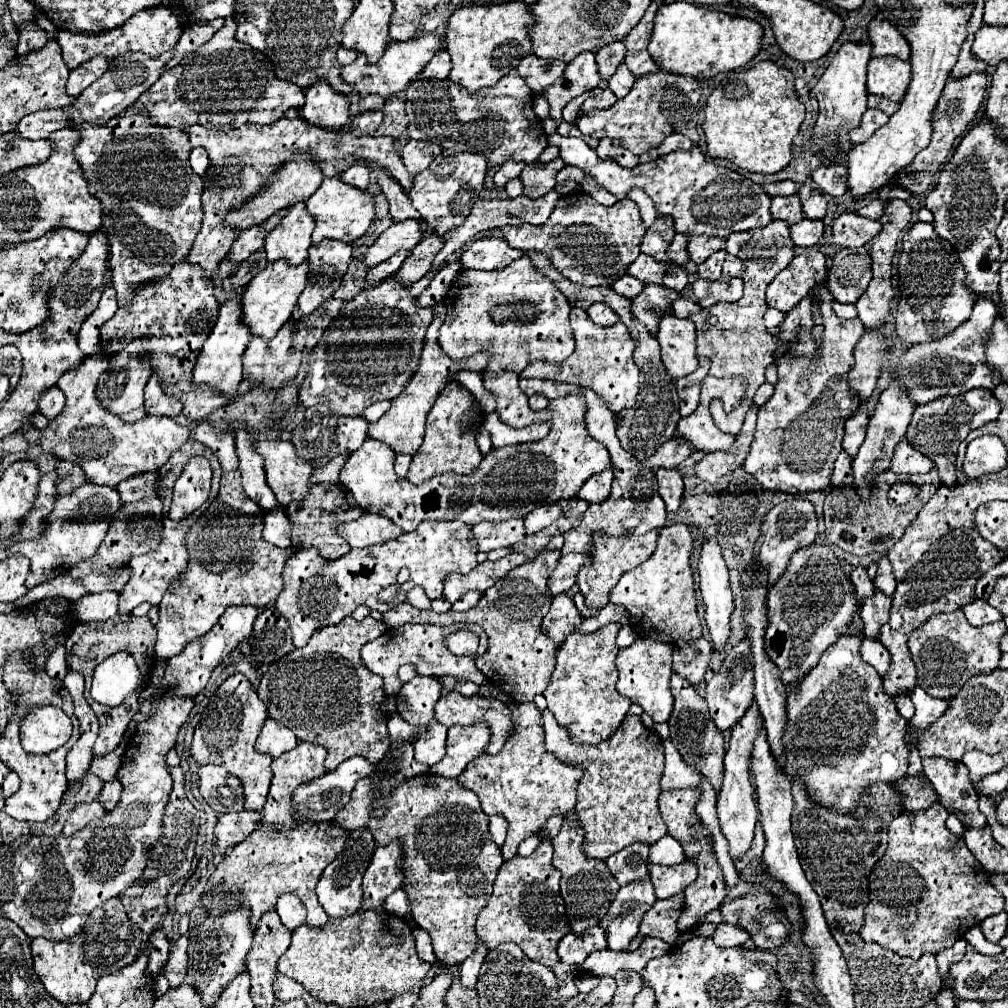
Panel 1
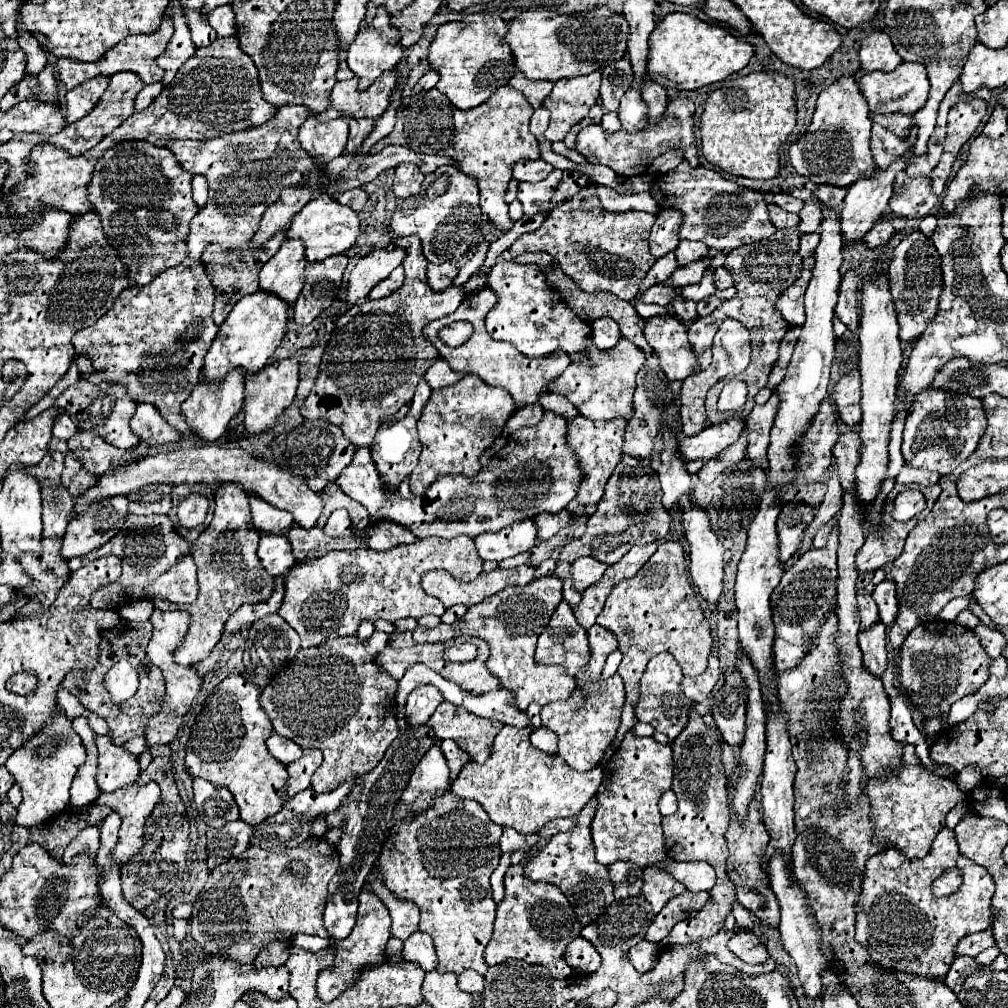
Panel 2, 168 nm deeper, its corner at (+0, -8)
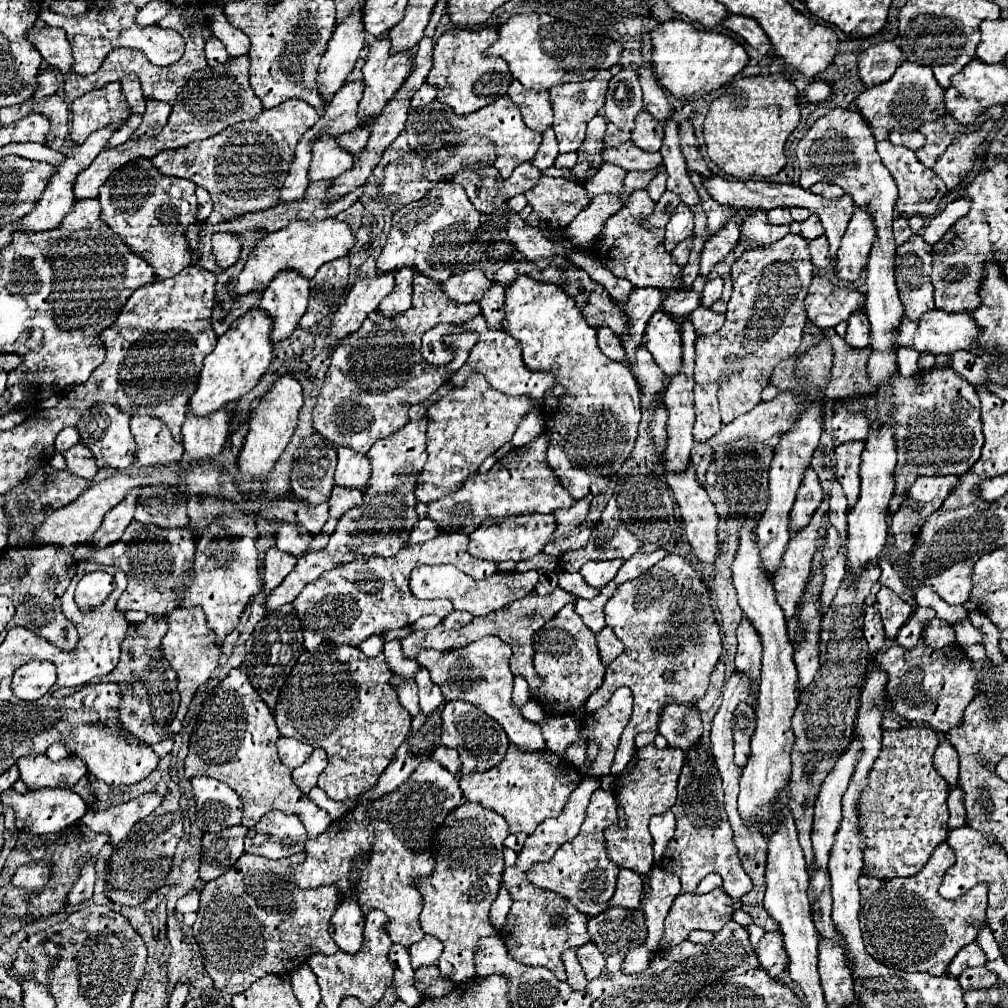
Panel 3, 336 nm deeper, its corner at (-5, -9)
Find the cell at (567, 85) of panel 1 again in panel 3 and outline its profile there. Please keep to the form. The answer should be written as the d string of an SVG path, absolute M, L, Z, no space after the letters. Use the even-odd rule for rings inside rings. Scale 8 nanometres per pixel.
M601 70L595 78L591 78L587 82L561 84L561 86L553 86L549 90L551 108L553 108L553 130L555 130L555 136L559 142L559 152L577 152L579 150L579 146L585 140L587 122L593 116L597 116L597 112L605 104L605 92L607 92L607 84L611 78L613 78L611 70Z

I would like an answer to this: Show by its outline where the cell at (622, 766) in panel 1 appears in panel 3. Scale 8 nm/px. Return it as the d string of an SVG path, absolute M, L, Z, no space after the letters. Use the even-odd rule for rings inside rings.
M649 744L647 748L641 748L635 758L627 764L627 768L615 778L613 794L617 798L617 804L623 808L627 816L627 828L619 830L617 824L609 826L605 830L607 840L607 854L613 862L617 862L619 868L629 868L637 874L647 874L653 866L653 838L649 834L649 818L653 814L667 812L677 798L677 780L681 774L681 766L685 760L685 752L675 748L659 750L655 744Z

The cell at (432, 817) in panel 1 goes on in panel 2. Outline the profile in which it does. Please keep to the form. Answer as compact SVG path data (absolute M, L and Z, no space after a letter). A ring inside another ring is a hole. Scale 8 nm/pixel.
M452 791L442 795L432 795L432 805L424 811L412 813L396 823L390 831L390 837L384 843L384 849L378 859L378 869L384 877L386 887L404 901L412 901L420 909L420 931L426 931L434 939L438 953L438 971L452 971L460 975L466 969L486 973L488 965L484 963L482 951L490 941L496 903L492 899L490 875L498 867L500 847L498 839L502 827L494 825L486 811L472 799L460 799Z

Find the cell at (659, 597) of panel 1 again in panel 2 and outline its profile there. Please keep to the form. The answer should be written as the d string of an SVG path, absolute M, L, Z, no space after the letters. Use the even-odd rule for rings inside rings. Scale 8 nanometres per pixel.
M664 541L648 563L638 571L634 579L620 581L606 599L602 613L598 615L598 625L610 629L618 637L618 647L624 659L618 673L626 685L626 705L622 713L622 727L616 735L616 747L620 745L626 731L636 725L634 701L638 701L638 681L646 669L646 663L662 651L676 657L682 673L694 677L706 669L706 661L712 647L710 625L704 619L702 607L692 591L686 573L686 553L678 541Z

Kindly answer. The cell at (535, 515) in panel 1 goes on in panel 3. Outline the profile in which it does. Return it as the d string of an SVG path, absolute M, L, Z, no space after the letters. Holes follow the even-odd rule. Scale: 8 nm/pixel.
M583 498L583 500L577 500L573 506L569 508L563 508L563 510L555 510L553 516L557 520L557 534L565 536L569 534L571 530L575 530L579 524L583 524L585 516L589 512L589 502Z

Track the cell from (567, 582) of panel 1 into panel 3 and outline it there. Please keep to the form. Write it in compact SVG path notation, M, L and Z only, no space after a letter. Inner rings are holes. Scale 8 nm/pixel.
M619 558L617 560L601 560L601 562L597 560L597 562L587 562L579 572L589 586L603 588L615 578L615 574L621 566L623 566L623 560L619 560Z

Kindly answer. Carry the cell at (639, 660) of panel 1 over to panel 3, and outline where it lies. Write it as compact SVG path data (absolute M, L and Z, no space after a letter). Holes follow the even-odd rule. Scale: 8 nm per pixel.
M667 706L659 722L659 734L665 736L671 748L687 752L701 738L701 718L695 706Z

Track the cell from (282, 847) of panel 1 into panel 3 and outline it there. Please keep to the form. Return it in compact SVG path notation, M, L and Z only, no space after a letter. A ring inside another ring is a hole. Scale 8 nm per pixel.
M243 854L223 878L207 882L201 890L199 918L193 934L201 948L203 964L213 986L223 986L223 996L245 992L265 974L291 974L311 954L335 954L339 948L329 936L329 920L337 910L335 886L301 890L287 882L287 868L299 864L305 854L287 860L267 860ZM281 892L281 894L275 894Z

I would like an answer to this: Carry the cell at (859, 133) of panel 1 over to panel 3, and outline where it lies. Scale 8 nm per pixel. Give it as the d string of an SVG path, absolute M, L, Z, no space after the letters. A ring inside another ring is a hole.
M881 140L877 142L877 152L881 156L883 166L891 172L891 176L895 178L895 184L899 188L899 198L897 198L897 210L905 216L929 216L935 214L939 202L943 200L947 188L943 186L943 180L929 168L925 168L917 158L915 152L911 150L903 150L901 146L891 144L889 140Z

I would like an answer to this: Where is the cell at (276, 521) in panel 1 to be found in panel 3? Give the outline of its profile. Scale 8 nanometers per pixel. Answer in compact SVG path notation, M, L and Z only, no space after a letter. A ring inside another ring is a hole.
M271 548L265 556L265 566L263 566L263 590L271 592L273 588L277 588L283 578L293 570L297 558L281 552L279 548Z

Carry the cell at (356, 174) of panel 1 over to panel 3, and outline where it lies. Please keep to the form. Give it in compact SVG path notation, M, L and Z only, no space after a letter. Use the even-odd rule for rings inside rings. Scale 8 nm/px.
M355 202L349 210L337 214L337 220L347 222L349 228L355 232L355 230L359 230L359 226L361 226L361 216L363 216L363 204L361 204L361 202Z

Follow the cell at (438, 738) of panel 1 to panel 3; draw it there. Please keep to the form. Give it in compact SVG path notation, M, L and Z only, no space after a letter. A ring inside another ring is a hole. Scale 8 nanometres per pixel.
M425 760L409 776L409 780L403 782L403 786L381 796L373 804L357 804L353 810L333 820L321 836L307 840L307 858L293 874L295 884L299 888L333 884L343 898L349 898L355 890L361 912L367 914L375 908L383 910L387 914L385 928L391 940L409 948L425 936L417 920L423 908L423 896L417 890L417 880L427 878L435 870L431 850L435 830L443 824L445 816L461 804L463 794L457 776L443 770L437 762ZM359 854L367 854L367 862L359 870L359 882L353 884L349 872Z

